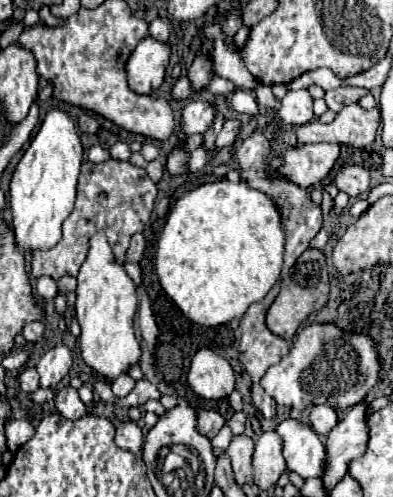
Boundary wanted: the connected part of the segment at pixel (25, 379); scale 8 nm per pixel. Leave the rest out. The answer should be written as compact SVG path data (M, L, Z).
M25 368L21 372L21 376L19 376L19 388L23 392L27 392L27 394L31 394L31 392L35 392L39 388L39 374L37 374L35 368Z

